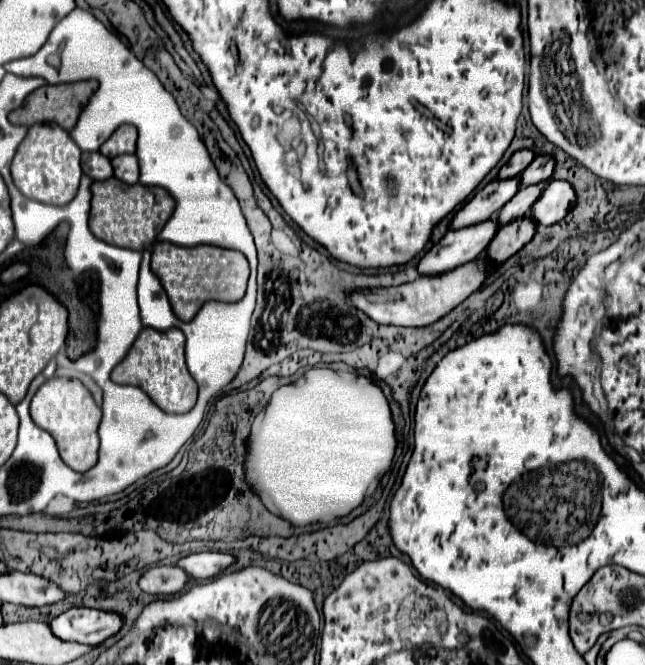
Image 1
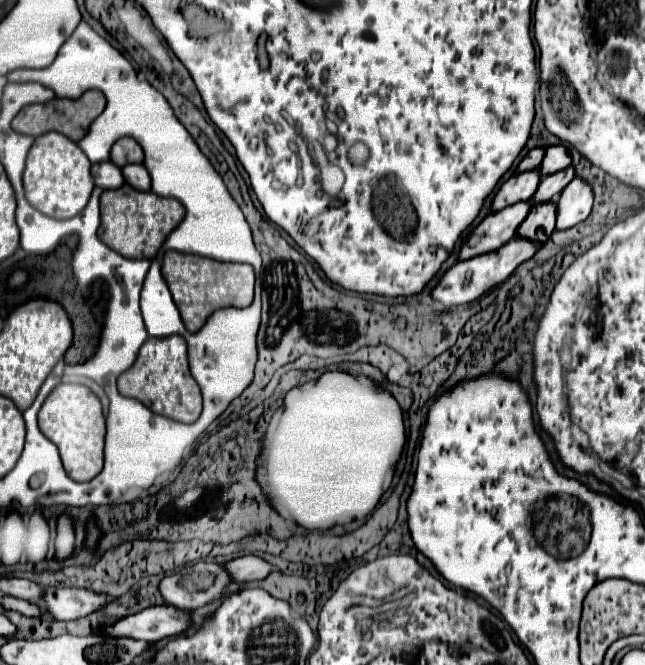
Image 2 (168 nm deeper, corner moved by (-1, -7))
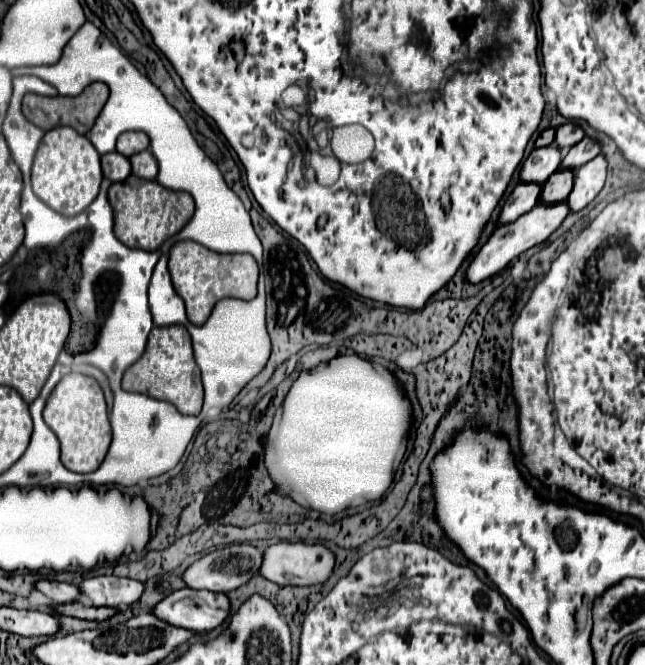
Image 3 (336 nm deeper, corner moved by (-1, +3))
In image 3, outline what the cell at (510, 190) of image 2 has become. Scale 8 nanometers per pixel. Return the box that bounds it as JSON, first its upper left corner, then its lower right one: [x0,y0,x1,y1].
[521,144,561,184]

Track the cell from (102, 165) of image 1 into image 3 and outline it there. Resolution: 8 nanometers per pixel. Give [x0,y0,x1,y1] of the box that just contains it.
[101,152,131,182]

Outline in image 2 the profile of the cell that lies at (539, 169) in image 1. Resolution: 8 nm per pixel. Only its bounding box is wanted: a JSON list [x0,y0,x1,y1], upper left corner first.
[539,146,571,176]

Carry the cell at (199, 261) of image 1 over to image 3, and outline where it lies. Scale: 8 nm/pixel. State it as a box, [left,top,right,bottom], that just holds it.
[169,240,259,324]

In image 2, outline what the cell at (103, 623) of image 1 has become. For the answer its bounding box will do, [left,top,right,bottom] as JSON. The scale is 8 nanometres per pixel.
[95,604,189,642]

